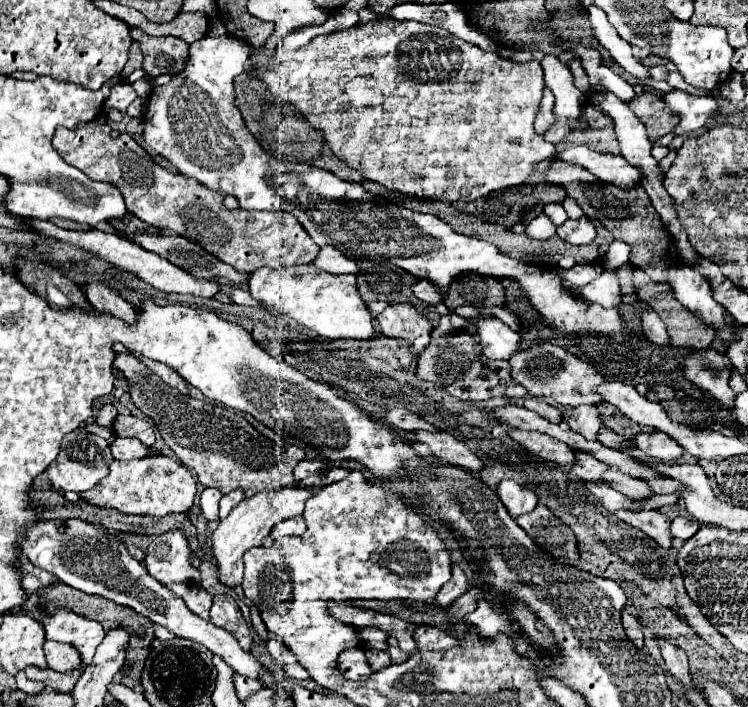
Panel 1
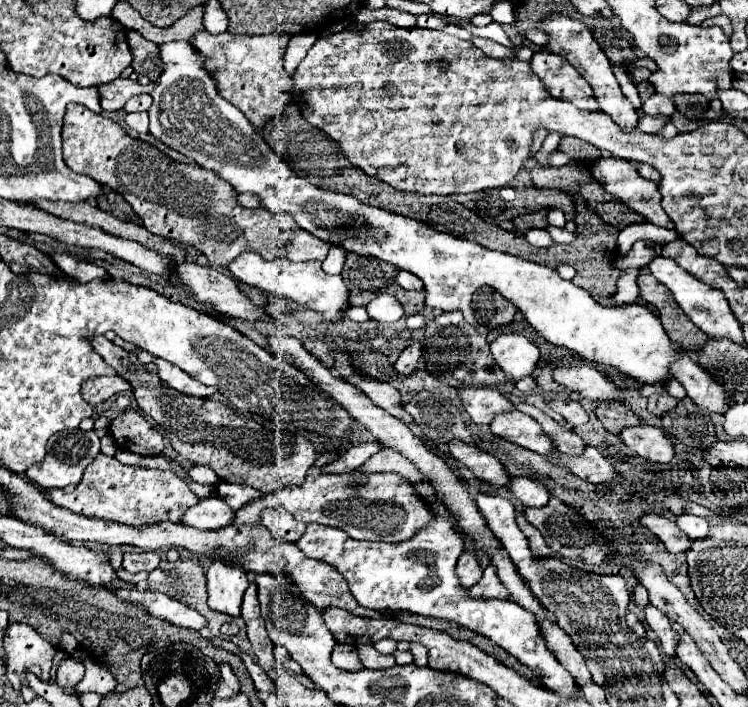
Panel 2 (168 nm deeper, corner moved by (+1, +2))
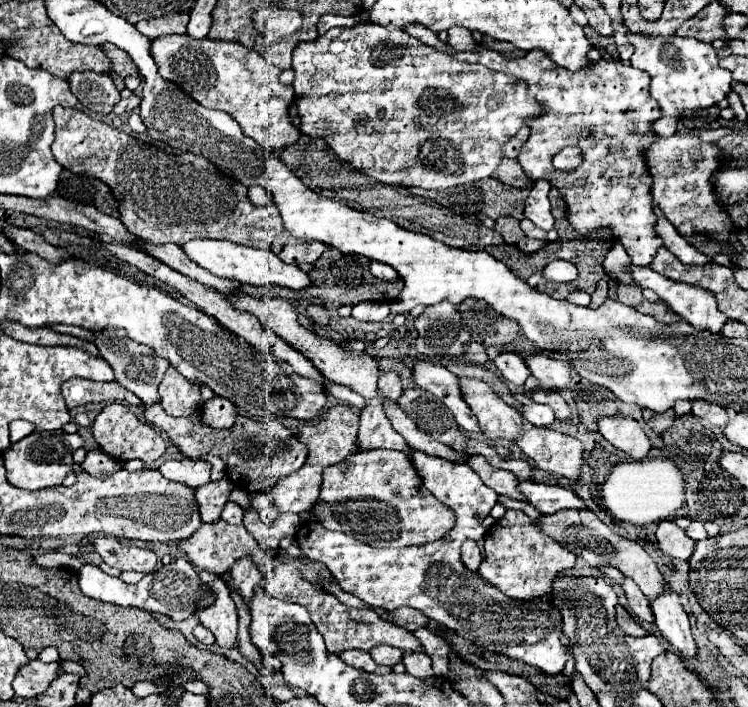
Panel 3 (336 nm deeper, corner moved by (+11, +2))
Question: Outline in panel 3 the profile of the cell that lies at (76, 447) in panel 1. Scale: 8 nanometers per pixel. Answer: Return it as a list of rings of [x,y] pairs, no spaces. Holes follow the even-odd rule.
[[[63,430],[35,432],[31,436],[19,440],[15,446],[11,444],[3,452],[7,482],[13,484],[15,488],[23,488],[23,490],[43,490],[49,486],[59,486],[73,466],[71,454],[77,448],[83,448],[83,438],[79,434],[67,434]]]

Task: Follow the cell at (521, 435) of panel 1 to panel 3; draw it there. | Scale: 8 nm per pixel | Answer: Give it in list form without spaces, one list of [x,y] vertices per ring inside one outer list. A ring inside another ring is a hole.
[[[461,376],[459,388],[463,400],[477,416],[483,434],[487,434],[489,438],[513,440],[513,436],[523,430],[521,414],[513,406],[505,404],[483,380]]]

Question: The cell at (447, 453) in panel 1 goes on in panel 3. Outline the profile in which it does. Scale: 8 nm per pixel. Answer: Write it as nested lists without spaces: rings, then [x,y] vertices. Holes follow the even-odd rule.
[[[469,456],[467,464],[479,474],[479,478],[483,480],[483,484],[487,484],[489,488],[493,488],[499,496],[509,496],[513,500],[527,500],[519,490],[519,480],[517,476],[513,476],[511,472],[507,470],[499,470],[499,468],[493,468],[485,458],[481,456]]]

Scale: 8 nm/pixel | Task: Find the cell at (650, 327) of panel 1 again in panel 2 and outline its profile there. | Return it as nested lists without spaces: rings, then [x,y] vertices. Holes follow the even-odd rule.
[[[679,352],[677,360],[669,364],[669,370],[675,376],[675,380],[683,384],[687,396],[697,406],[717,414],[723,414],[729,408],[729,398],[725,398],[723,388],[711,378],[707,370],[703,370],[697,362],[693,362],[687,352]]]

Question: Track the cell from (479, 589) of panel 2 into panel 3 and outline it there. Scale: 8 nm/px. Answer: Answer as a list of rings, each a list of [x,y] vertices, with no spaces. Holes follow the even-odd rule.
[[[507,510],[485,536],[485,558],[479,566],[479,574],[495,588],[517,600],[531,600],[551,592],[551,584],[563,570],[575,566],[577,556],[563,544],[543,534],[535,520],[521,510]]]

